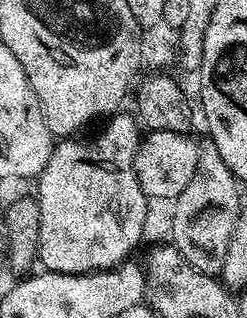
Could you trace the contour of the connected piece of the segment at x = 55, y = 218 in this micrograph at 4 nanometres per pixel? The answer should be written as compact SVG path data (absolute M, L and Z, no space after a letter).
M118 113L109 120L110 128L99 137L95 143L77 143L79 140L74 137L66 137L61 141L55 142L54 151L50 154L50 160L41 175L37 176L36 184L38 183L38 191L36 190L36 198L40 205L40 241L38 242L38 257L37 262L43 263L47 272L55 275L88 275L95 271L109 271L110 268L118 266L120 263L125 263L131 258L130 255L134 251L134 246L142 239L142 234L146 231L146 206L148 200L140 181L138 173L134 168L134 162L138 156L140 146L140 135L138 137L138 127L140 123L133 114L122 115Z

